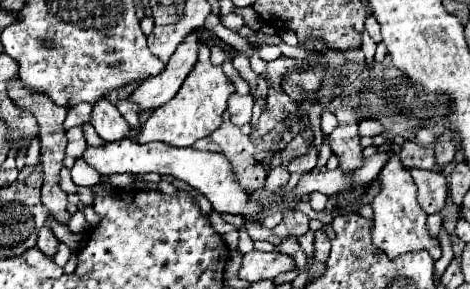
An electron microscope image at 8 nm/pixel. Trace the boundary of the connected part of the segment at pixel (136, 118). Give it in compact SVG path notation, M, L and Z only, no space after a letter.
M128 95L126 99L120 99L120 101L116 103L116 107L118 107L118 111L126 117L126 121L128 121L134 129L140 127L140 107L130 101L130 95Z

